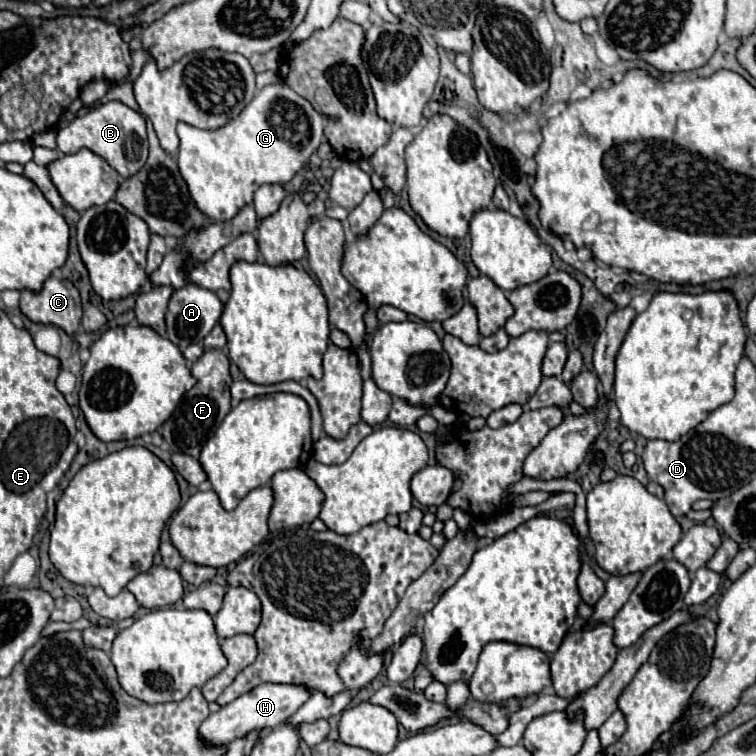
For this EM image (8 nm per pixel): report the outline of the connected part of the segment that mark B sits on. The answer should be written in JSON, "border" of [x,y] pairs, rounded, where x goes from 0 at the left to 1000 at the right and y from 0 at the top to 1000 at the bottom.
{"border":[[[139,135],[118,146],[115,151],[94,159],[91,167],[81,169],[75,175],[75,193],[83,204],[99,204],[107,196],[118,196],[120,201],[136,206],[144,214],[144,220],[152,222],[163,235],[168,235],[171,230],[176,233],[179,228],[184,228],[184,222],[189,222],[189,217],[194,214],[197,190],[192,156],[187,153],[187,148],[173,146],[163,135]]]}

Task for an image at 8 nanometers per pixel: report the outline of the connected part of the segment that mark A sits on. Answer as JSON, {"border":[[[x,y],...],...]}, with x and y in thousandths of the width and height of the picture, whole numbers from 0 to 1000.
{"border":[[[247,373],[242,381],[231,384],[224,397],[224,410],[221,410],[221,447],[234,455],[239,463],[245,463],[250,455],[269,458],[269,447],[279,439],[279,434],[290,426],[295,413],[295,402],[287,394],[284,386],[274,381],[263,381],[261,376]]]}

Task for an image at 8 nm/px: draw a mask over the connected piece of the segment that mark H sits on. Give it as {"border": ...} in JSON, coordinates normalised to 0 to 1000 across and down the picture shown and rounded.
{"border":[[[343,905],[332,915],[319,918],[311,923],[306,931],[295,934],[290,942],[279,944],[269,958],[266,958],[266,974],[276,984],[303,984],[306,979],[324,974],[327,968],[337,963],[366,963],[374,952],[385,950],[398,931],[409,926],[414,915],[403,905]]]}

